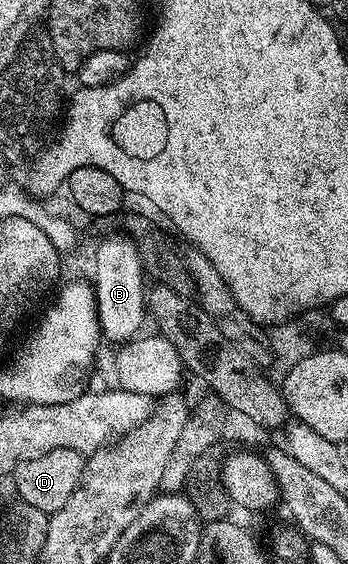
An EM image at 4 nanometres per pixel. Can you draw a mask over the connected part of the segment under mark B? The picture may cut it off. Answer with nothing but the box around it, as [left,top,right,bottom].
[93,235,147,346]

